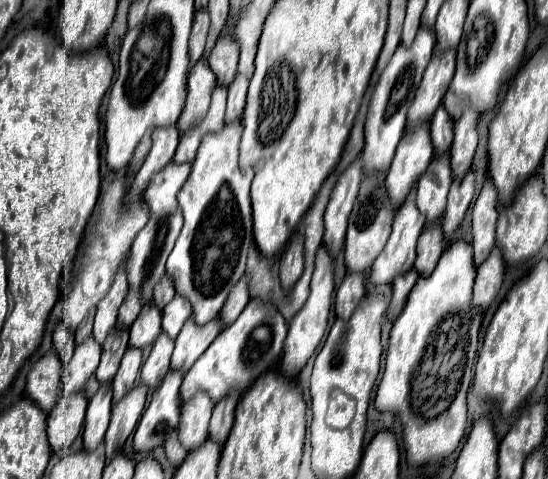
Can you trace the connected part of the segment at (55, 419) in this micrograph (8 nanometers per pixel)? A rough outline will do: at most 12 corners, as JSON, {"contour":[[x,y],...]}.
{"contour":[[84,394],[58,398],[46,430],[52,450],[66,450],[82,430]]}

